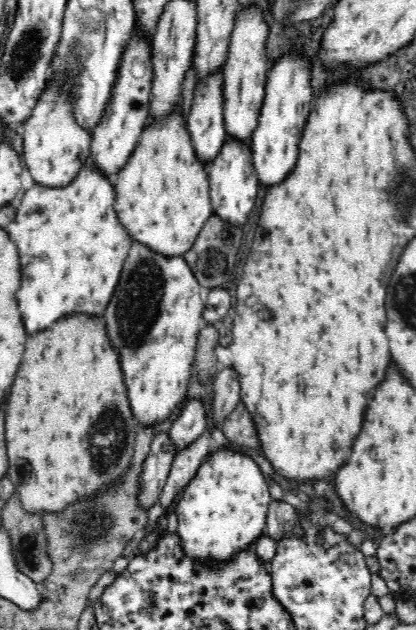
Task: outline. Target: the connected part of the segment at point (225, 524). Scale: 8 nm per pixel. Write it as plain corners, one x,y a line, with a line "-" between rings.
219,450
210,454
200,466
194,478
188,483
186,490
174,504
178,526
177,535
180,539
180,552
193,566
208,568
216,575
231,566
244,551
253,550
259,540
266,534
267,518
271,510
272,497
269,484
256,467
256,463
238,452

